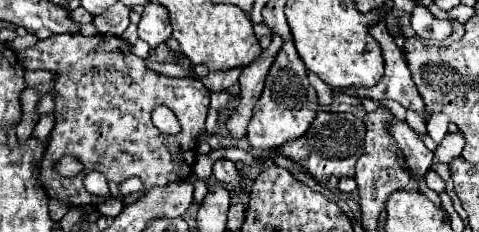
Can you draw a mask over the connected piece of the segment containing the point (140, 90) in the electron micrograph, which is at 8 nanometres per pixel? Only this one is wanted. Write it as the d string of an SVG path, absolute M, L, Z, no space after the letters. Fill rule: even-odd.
M54 34L46 40L38 40L36 46L26 48L22 52L18 52L18 62L26 68L26 70L48 70L54 74L54 116L56 116L56 124L50 132L48 144L46 144L46 152L42 158L42 172L40 172L40 182L44 184L44 190L50 198L56 198L68 206L96 206L102 204L104 198L102 196L92 196L86 192L82 178L92 172L98 170L106 176L108 186L110 186L110 196L112 198L120 198L124 202L134 202L142 196L134 194L124 198L118 192L118 184L130 176L138 176L144 184L144 190L148 192L154 186L166 186L170 182L182 182L192 174L194 162L196 162L196 150L198 150L198 136L204 132L204 122L206 122L206 112L210 108L210 92L208 88L196 78L196 76L184 76L184 78L174 78L174 76L164 76L160 72L154 72L148 68L148 60L154 62L172 62L182 66L184 70L192 72L192 62L186 60L180 54L172 52L166 44L158 44L156 48L150 50L148 58L142 60L138 56L132 54L132 46L118 38L118 36L110 36L110 34L92 34L92 36L80 36L80 34ZM164 104L168 106L178 122L180 122L180 132L178 134L164 134L160 132L152 120L150 114L154 110L154 106ZM62 156L74 156L84 164L84 170L74 176L74 178L62 178L54 172L54 164L62 158Z

